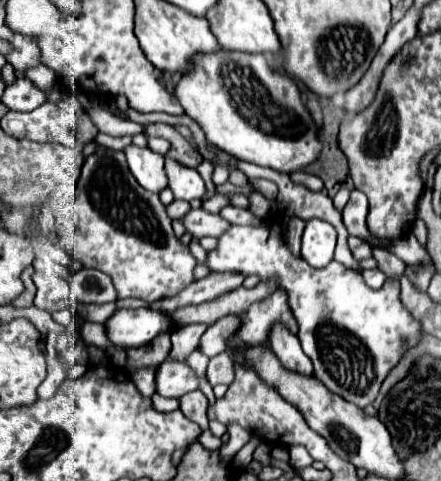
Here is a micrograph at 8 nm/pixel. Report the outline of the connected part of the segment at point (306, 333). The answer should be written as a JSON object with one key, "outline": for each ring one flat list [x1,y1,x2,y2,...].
{"outline":[[263,219,261,225,231,225,219,239,217,247,207,253,205,265,213,273,241,273,245,277,257,275,261,281,269,281,275,277,279,289,287,291,289,307,299,323,299,341,303,351,309,355,315,367,315,377,333,393,341,395,345,401,355,403,357,407,367,407,375,401,379,387,387,373,397,365,401,355,417,345,419,341,419,329,421,325,411,317,411,313,401,305,399,301,399,283,397,281,385,281,385,285,379,291,373,291,365,285,363,277,355,269,347,269,345,265,331,261,323,269,313,269,307,265,303,257,295,257,283,239,281,221,277,221,277,237,271,237,271,223,273,219]]}

